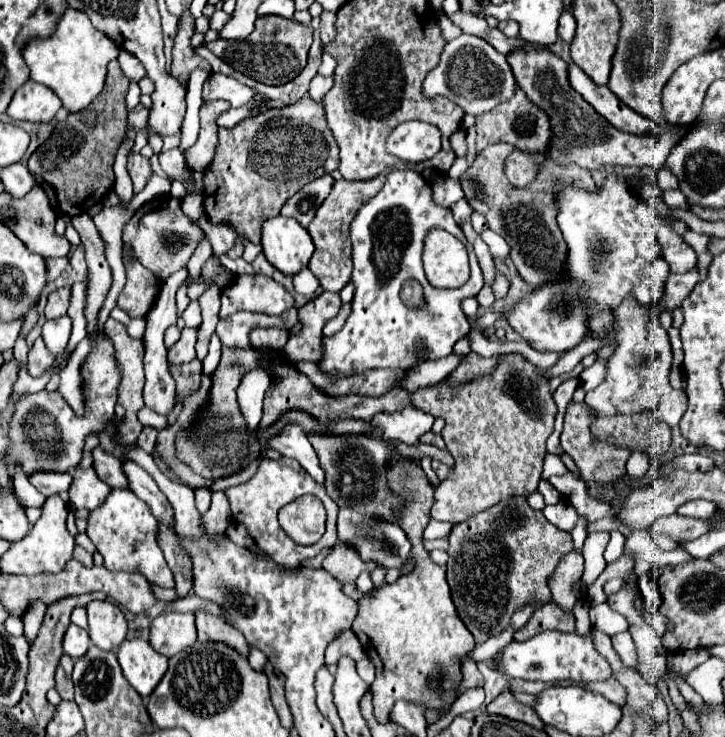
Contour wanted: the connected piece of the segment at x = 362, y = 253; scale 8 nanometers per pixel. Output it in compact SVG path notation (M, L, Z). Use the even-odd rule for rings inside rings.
M406 169L406 171L392 171L392 173L388 175L388 179L386 179L386 183L384 183L384 187L382 187L382 189L380 189L380 191L378 191L378 193L376 193L376 195L372 197L372 199L368 199L368 201L366 201L366 203L364 203L364 205L362 205L362 207L360 207L360 209L356 211L356 215L354 215L354 221L352 221L352 225L350 225L350 237L352 237L352 245L354 245L354 251L352 251L352 259L354 259L354 271L352 271L352 283L354 283L354 287L356 287L356 291L354 291L354 299L352 299L352 313L350 313L350 317L348 317L348 321L346 321L346 325L344 325L344 329L342 329L340 333L336 333L336 335L334 335L334 337L330 337L330 339L324 339L324 347L326 347L326 355L324 355L324 361L320 361L320 363L318 363L318 365L320 365L320 369L322 369L324 373L328 373L330 377L336 377L338 373L344 373L344 375L346 375L346 373L360 373L360 371L366 371L366 369L376 369L376 367L400 367L400 369L404 369L404 371L408 371L408 369L412 369L412 367L416 367L418 363L422 363L422 359L438 359L438 357L444 357L444 355L448 355L448 353L452 353L452 347L456 345L456 341L458 341L458 339L462 339L462 337L464 337L464 335L466 335L466 333L470 331L470 321L468 321L468 317L466 317L466 315L462 313L462 309L460 309L460 301L462 301L464 297L474 297L474 295L478 295L478 291L482 289L482 273L480 273L480 267L478 267L478 261L476 261L476 255L474 255L474 251L472 251L472 247L468 245L468 241L466 241L466 237L464 237L464 233L462 233L462 229L460 229L460 227L456 225L456 221L452 219L452 213L450 213L450 209L440 209L440 207L438 207L438 205L436 205L436 203L432 201L432 189L430 189L430 183L428 183L428 181L426 181L424 177L420 177L420 175L416 173L416 171L410 171L410 169ZM434 227L440 227L440 229L444 229L444 231L448 231L448 233L452 233L452 235L454 235L454 237L456 237L458 241L462 241L462 243L464 243L464 245L468 247L468 255L470 255L470 269L472 269L472 273L470 273L470 279L468 279L468 287L458 287L458 289L436 289L436 287L432 287L432 285L428 283L428 279L426 279L426 273L424 273L424 267L422 267L422 251L424 251L424 237L426 237L426 235L428 235L428 231L432 231ZM406 279L418 279L418 281L422 283L422 287L424 287L424 301L426 301L426 303L424 303L424 305L422 305L420 309L418 309L418 307L414 307L414 309L410 309L410 307L406 307L406 305L404 305L404 301L400 299L400 287L402 287L402 283L404 283ZM416 339L422 339L422 341L426 343L426 349L428 349L428 353L426 353L426 355L424 355L422 359L420 359L420 357L416 355L416 347L414 347L414 343L416 343Z

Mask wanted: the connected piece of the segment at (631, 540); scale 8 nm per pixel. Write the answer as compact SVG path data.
M636 531L628 537L628 541L624 543L624 551L622 555L630 555L634 561L632 567L632 575L642 575L646 571L650 571L656 565L668 565L668 563L686 563L690 559L690 555L682 549L676 549L672 553L662 553L658 547L654 547L652 537L648 537L648 531Z

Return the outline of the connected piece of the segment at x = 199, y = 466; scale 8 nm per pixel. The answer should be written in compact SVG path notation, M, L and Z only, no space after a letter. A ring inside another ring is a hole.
M228 347L222 349L220 369L216 369L216 373L212 375L212 389L210 389L212 405L208 407L208 411L202 413L202 423L198 429L178 435L178 441L176 441L178 457L186 465L190 465L194 473L206 479L220 479L236 473L240 459L248 453L246 421L242 419L236 403L236 387L242 375L254 367L256 355L258 353L254 349L228 349Z

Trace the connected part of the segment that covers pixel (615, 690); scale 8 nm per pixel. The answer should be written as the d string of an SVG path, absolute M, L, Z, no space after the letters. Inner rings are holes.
M606 679L606 681L600 681L600 683L592 683L592 685L580 685L584 689L592 689L594 693L600 693L604 697L608 697L610 701L618 703L618 705L624 705L626 703L626 689L614 679Z

